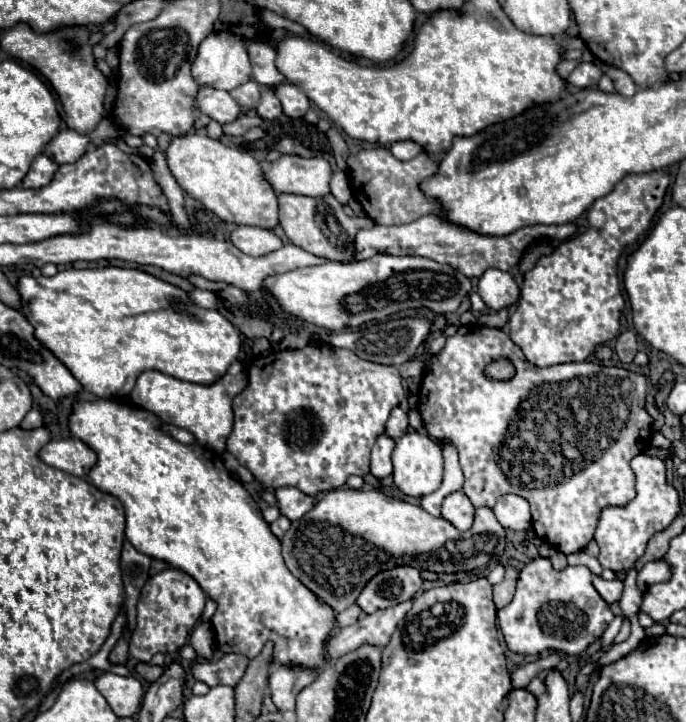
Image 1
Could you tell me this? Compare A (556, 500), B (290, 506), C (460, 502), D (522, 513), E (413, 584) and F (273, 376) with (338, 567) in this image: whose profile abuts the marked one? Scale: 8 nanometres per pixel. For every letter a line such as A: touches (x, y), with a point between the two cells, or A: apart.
A: touches (484, 506)
B: touches (307, 512)
C: touches (459, 528)
D: touches (497, 520)
E: touches (381, 572)
F: touches (331, 490)

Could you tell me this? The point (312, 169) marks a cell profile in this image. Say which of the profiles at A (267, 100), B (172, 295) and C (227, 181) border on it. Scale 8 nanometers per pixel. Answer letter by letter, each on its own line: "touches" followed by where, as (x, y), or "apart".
A: apart
B: apart
C: touches (266, 180)

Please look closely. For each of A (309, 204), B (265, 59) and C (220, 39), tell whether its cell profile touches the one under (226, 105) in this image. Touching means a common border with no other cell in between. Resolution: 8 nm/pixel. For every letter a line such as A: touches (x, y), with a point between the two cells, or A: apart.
A: apart
B: apart
C: touches (215, 88)

